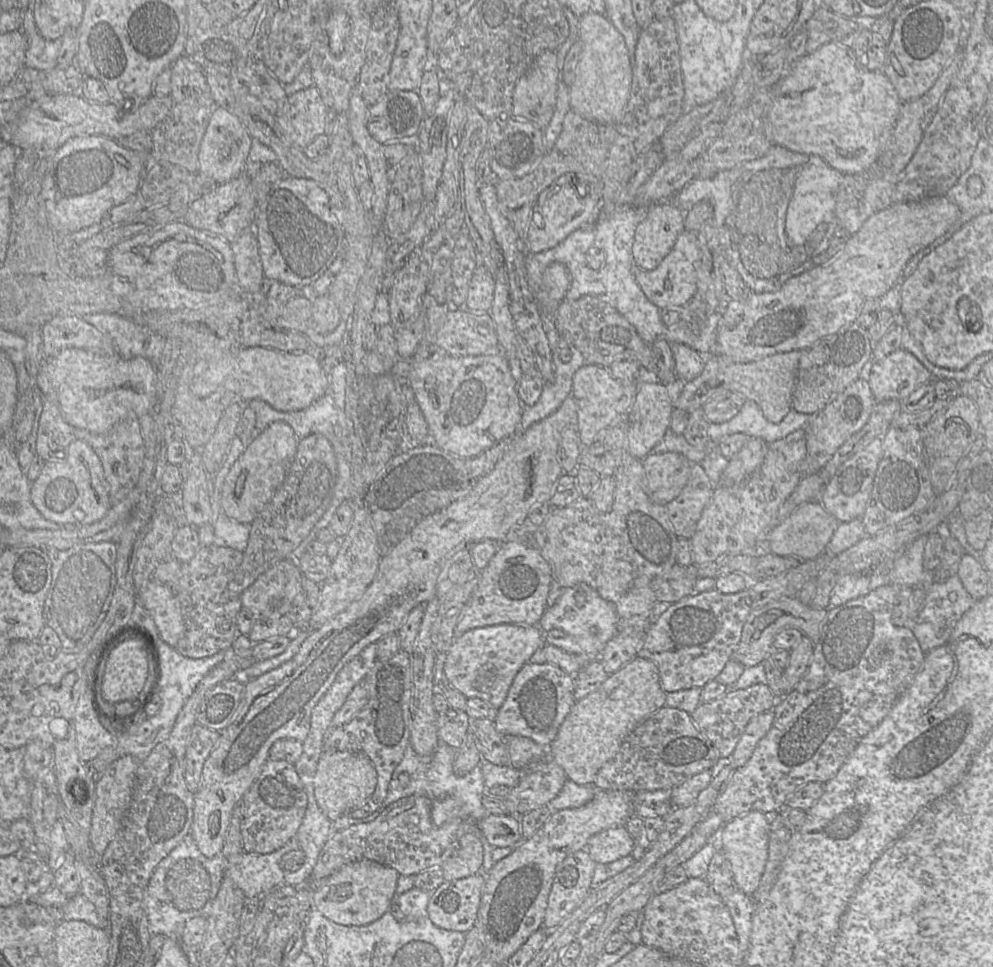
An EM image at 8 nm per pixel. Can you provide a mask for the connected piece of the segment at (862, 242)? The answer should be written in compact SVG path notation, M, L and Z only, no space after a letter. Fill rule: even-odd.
M935 196L916 202L892 204L887 209L884 209L869 217L864 222L860 230L851 235L843 248L840 249L837 254L825 264L821 266L816 266L810 270L807 270L797 276L788 279L785 283L783 283L781 288L775 292L753 292L748 298L742 301L727 301L726 299L726 302L721 309L720 323L717 328L716 338L708 355L724 355L730 357L732 360L738 363L749 363L777 353L785 353L794 350L801 351L810 347L818 340L828 335L834 334L845 325L856 322L857 316L859 315L863 304L871 298L880 299L881 296L883 296L887 291L895 286L897 282L900 281L902 271L907 262L920 250L927 247L938 237L943 235L952 225L955 224L959 217L960 210L958 206L949 201L947 196Z

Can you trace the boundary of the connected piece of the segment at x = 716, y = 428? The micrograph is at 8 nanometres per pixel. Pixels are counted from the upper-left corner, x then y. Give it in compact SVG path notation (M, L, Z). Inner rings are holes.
M746 399L741 410L729 421L709 423L708 436L711 443L717 444L724 436L741 432L749 438L756 437L772 443L796 430L804 429L810 418L792 408L781 422L774 423L765 417L755 401Z

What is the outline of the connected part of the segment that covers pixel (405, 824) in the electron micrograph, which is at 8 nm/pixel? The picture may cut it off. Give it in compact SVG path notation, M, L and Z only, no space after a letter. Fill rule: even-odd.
M426 795L403 797L386 807L381 807L370 816L360 819L343 830L335 830L320 851L309 880L327 878L341 867L361 860L371 860L396 870L400 875L415 876L427 869L441 867L454 854L459 846L459 839L464 834L464 822L461 819L450 819L444 824L435 825L431 819L433 798Z

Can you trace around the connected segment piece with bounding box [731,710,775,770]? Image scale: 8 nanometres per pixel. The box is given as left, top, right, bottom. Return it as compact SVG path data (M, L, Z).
M768 710L750 720L731 756L734 770L745 765L751 758L758 742L770 731L774 718L774 710Z

